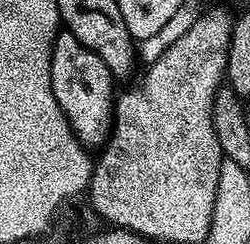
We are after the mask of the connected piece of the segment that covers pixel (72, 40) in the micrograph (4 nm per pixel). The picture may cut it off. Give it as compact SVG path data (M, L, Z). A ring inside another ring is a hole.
M61 29L56 33L52 45L52 64L50 65L50 81L54 89L54 97L58 97L58 105L74 129L78 141L89 149L99 149L104 146L112 126L114 110L114 90L112 71L74 33Z

